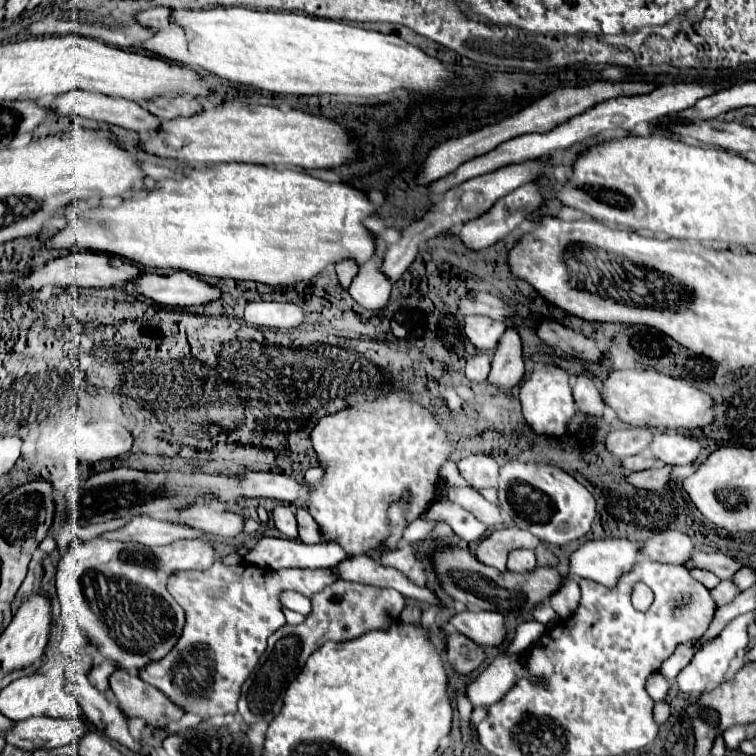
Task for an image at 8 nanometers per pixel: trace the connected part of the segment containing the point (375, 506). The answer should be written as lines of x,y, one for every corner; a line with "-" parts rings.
404,390
382,394
374,402
360,402
354,404
350,410
326,416
316,424
310,436
318,460
324,466
324,476
310,492
308,512
318,522
322,540
340,544
342,550
346,550
348,558
366,554
368,550
376,548
382,538
386,538
388,504
398,500
406,490
410,490
410,512
418,510
422,514
430,506
430,502
434,502
434,488
440,482
438,470
452,452
444,428
434,420
428,410
412,404

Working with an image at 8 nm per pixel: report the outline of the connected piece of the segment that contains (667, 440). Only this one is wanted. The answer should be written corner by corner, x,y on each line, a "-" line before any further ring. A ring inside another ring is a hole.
654,434
652,438
652,454
654,458
662,460
664,464
692,464
698,458
700,444
692,438
686,438
682,434

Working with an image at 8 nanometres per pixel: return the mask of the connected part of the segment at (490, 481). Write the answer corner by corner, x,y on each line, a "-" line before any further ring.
472,454
462,458
458,464
462,478
476,490
496,488
498,490
498,464
488,454

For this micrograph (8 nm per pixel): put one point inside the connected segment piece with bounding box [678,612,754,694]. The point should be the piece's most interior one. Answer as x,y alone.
706,670

